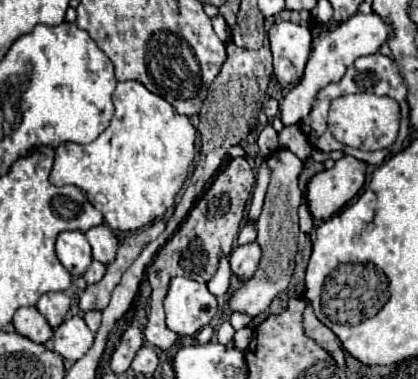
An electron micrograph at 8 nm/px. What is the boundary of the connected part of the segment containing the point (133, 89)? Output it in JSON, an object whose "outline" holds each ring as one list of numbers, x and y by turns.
{"outline":[[137,80,119,82,113,92,113,104,115,104,115,114,109,128,101,132,93,142,85,146,65,142,55,148,51,182,55,186,67,186,67,184,79,186,85,192,87,200,103,214,105,224,111,230,135,232,147,226,149,222,155,222,155,218,161,218,167,212,167,208,175,204,177,192,187,180,189,168,195,158,197,132,187,116,173,110,173,106,165,98,149,92]]}

